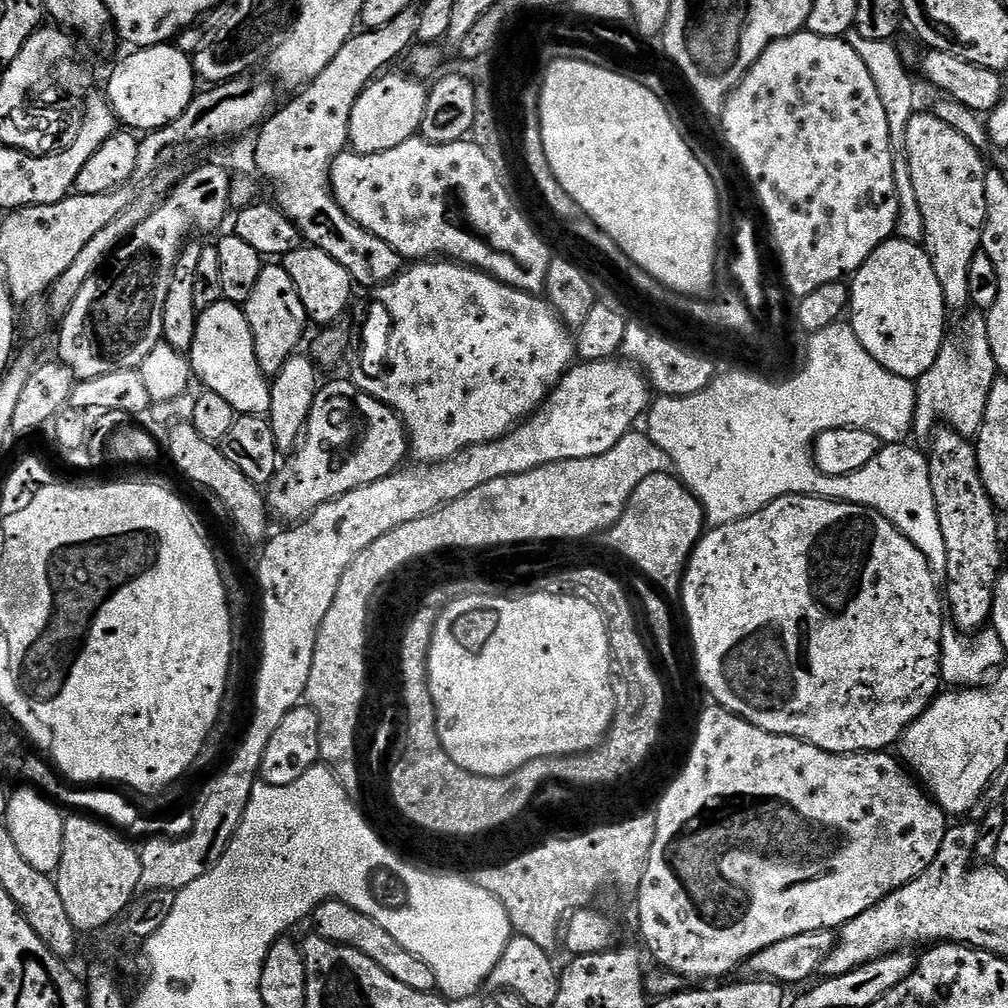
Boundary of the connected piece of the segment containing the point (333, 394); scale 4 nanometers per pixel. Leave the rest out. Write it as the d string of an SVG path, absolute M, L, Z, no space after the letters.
M351 379L332 380L329 384L321 383L317 387L314 406L310 410L310 418L304 427L302 439L287 457L288 465L286 460L283 467L277 471L276 477L266 486L266 499L271 515L275 519L277 516L278 519L285 520L285 525L295 526L307 520L318 506L358 486L366 486L370 482L378 482L391 476L409 456L408 429L404 427L403 420L394 409L363 392Z

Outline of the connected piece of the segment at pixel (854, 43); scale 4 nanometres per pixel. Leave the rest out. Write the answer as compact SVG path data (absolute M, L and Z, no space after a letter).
M855 30L847 32L842 38L862 58L866 70L870 70L870 78L874 78L874 86L878 86L878 98L882 98L882 107L886 110L886 122L890 122L890 150L894 158L894 182L898 190L898 222L895 235L911 244L923 245L924 223L922 209L918 207L918 197L914 195L914 182L910 178L910 166L906 158L906 126L910 118L917 115L916 88L912 85L912 76L900 58L900 52L892 40L866 38Z

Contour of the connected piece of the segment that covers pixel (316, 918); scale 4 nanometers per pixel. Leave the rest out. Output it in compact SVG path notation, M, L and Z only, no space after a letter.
M328 900L316 907L310 917L310 924L316 927L313 928L315 935L321 936L323 940L328 940L331 944L350 946L354 950L366 954L366 958L378 962L378 966L382 966L382 970L386 970L386 974L390 974L390 978L402 982L402 986L410 986L410 990L415 992L435 993L437 991L434 970L430 970L430 966L426 966L426 962L422 962L422 958L410 954L410 950L406 950L406 946L401 946L398 938L393 938L390 934L390 930L382 930L382 926L378 926L378 922L374 922L374 918L354 910L354 906L341 900Z

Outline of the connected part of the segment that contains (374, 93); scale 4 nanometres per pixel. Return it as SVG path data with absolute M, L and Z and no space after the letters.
M381 74L362 90L354 110L350 110L348 142L351 151L358 154L378 154L382 150L394 150L410 137L417 135L422 126L422 114L426 114L428 88L411 75L388 76Z

